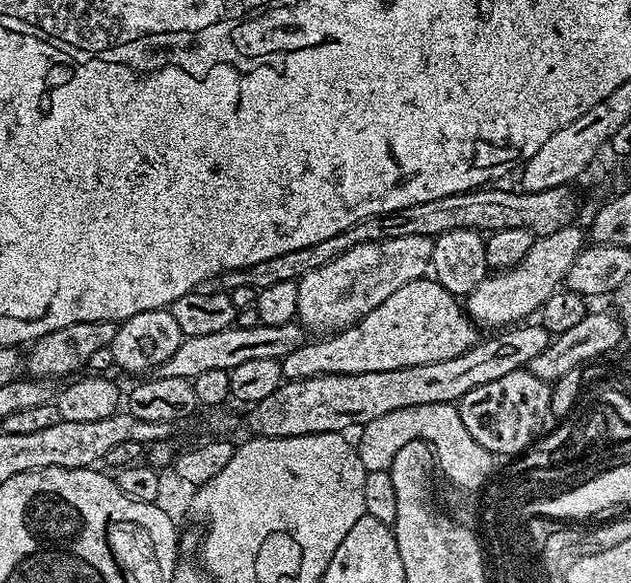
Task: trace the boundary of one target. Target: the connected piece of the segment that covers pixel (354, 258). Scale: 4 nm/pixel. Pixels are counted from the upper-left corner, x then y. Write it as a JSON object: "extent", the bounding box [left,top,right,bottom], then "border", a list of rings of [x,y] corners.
{"extent":[296,236,433,336],"border":[[[398,236],[398,240],[382,240],[370,244],[358,244],[342,256],[306,272],[296,282],[298,288],[298,312],[301,326],[312,330],[316,336],[331,336],[362,321],[382,300],[398,292],[402,284],[418,280],[429,273],[432,264],[433,239],[426,236]]]}

